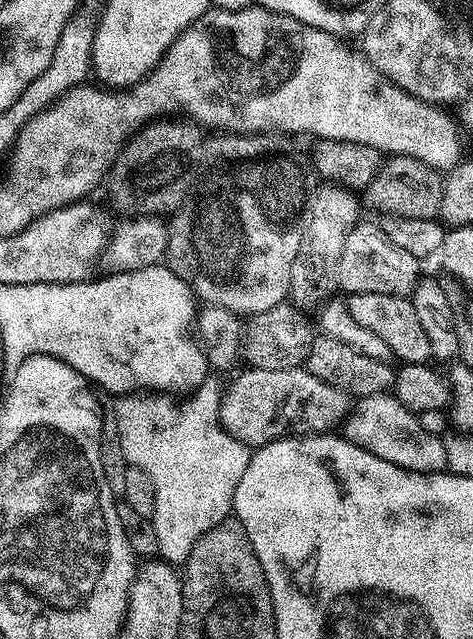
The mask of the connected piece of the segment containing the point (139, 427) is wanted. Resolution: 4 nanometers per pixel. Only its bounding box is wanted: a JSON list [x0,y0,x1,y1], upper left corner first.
[112,377,250,565]

